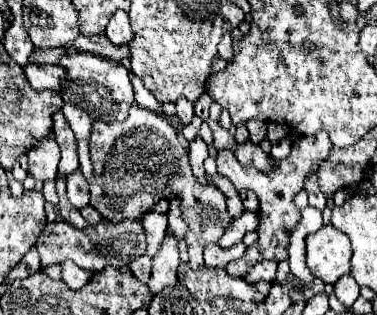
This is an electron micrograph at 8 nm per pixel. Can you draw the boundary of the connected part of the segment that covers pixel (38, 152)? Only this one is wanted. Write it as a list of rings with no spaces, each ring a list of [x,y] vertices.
[[[53,137],[45,139],[37,147],[33,147],[27,153],[27,157],[29,157],[29,175],[35,181],[45,183],[47,179],[57,177],[57,165],[59,165],[61,153],[59,153],[59,145]]]

